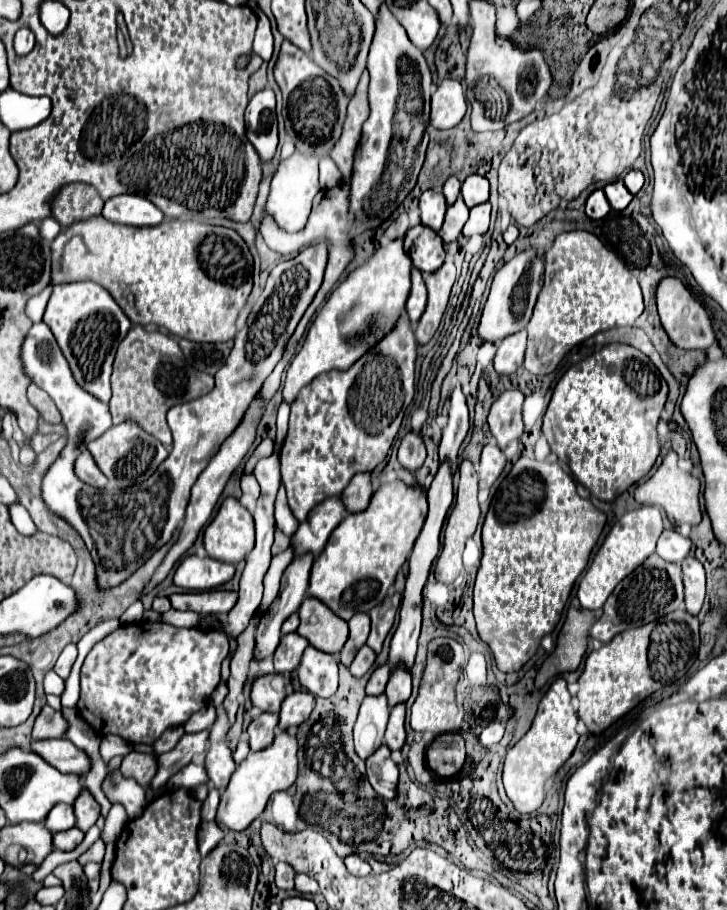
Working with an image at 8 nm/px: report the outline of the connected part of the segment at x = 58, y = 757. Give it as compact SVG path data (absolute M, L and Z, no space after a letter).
M67 738L33 742L31 750L65 774L87 776L87 772L91 770L91 758Z

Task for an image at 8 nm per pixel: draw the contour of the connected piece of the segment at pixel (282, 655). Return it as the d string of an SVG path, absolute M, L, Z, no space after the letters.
M295 632L283 636L281 644L275 650L275 658L273 658L275 672L279 672L279 674L293 672L299 666L301 656L303 656L307 646L309 646L309 642L303 636L295 634Z

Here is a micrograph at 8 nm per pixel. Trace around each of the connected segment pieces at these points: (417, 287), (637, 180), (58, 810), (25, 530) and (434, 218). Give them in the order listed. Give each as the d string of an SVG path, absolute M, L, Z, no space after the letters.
M417 268L411 270L411 280L413 280L413 286L411 286L411 294L407 298L407 314L409 314L409 320L413 324L417 324L425 310L425 304L427 304L427 288L425 288L425 282Z
M631 170L631 172L627 172L623 182L625 182L625 186L627 186L627 190L631 194L637 194L641 190L641 186L643 186L643 174L639 170Z
M57 804L49 816L47 816L47 828L55 834L55 832L63 832L63 830L71 830L75 826L75 812L71 804Z
M21 502L9 504L9 510L11 510L11 520L15 522L15 528L17 528L21 534L29 536L29 534L35 534L35 532L37 532L37 528L35 528L29 512L25 510L25 506L23 506Z
M425 190L419 198L419 208L421 208L421 220L425 226L433 228L435 232L441 230L443 216L445 216L445 196L439 190Z

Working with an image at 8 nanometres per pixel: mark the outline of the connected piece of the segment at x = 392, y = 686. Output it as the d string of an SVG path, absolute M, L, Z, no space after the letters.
M399 666L391 672L385 696L387 696L391 708L395 704L403 704L403 702L409 700L409 696L411 696L411 674L409 674L409 670Z

